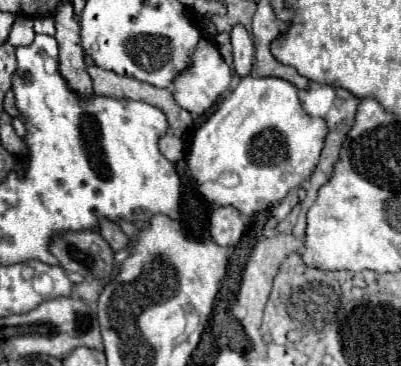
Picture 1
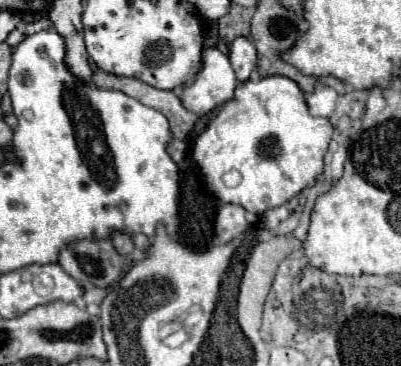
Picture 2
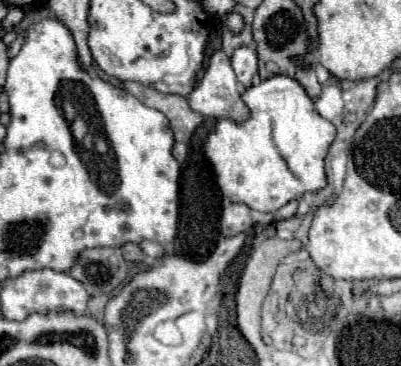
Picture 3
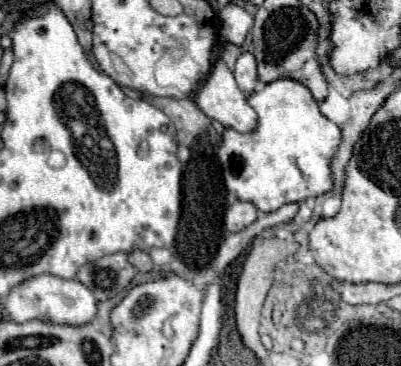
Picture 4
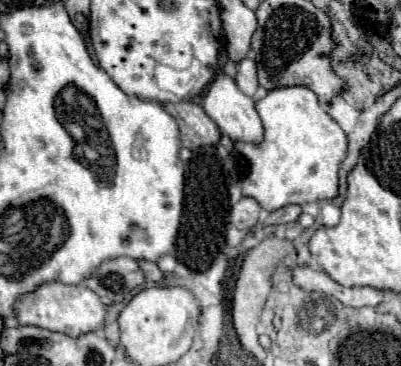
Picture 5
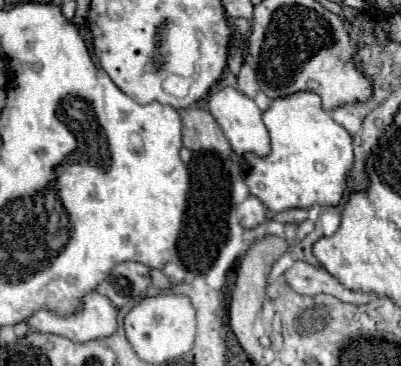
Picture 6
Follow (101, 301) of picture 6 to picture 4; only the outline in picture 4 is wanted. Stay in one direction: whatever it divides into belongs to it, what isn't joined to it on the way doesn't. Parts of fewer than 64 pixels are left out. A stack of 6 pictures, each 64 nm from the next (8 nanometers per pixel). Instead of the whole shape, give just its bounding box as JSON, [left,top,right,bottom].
[4,274,96,326]

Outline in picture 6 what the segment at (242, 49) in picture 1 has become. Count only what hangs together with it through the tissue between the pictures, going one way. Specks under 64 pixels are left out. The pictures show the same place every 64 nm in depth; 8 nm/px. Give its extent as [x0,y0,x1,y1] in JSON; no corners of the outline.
[238,62,258,98]

